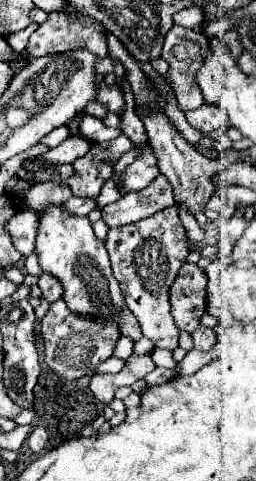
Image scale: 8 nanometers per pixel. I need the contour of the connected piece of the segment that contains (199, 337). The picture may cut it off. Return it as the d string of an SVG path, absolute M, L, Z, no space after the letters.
M199 326L191 336L193 336L193 344L195 344L197 350L211 350L213 344L217 342L215 332L207 326Z

